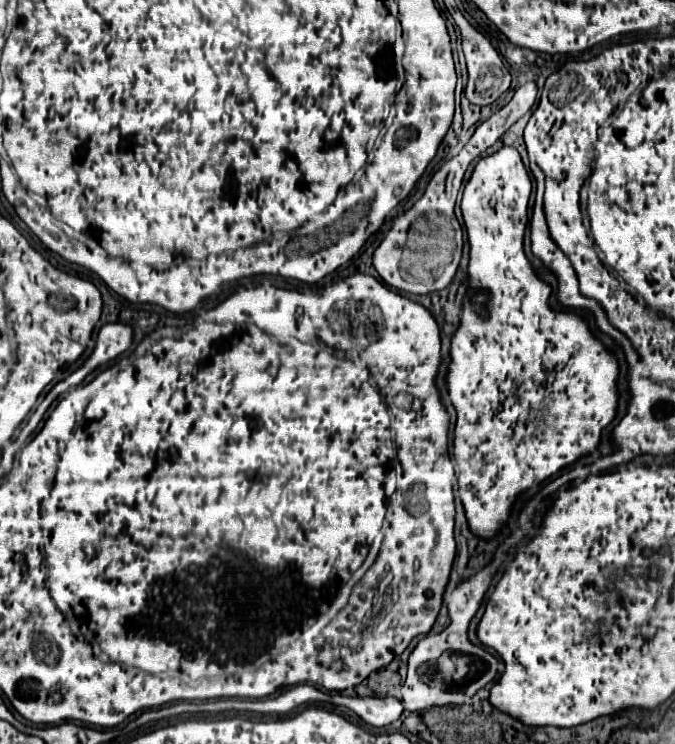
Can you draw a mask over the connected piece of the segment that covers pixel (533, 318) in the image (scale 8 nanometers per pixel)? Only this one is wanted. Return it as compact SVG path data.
M503 147L493 155L483 157L475 169L471 179L465 185L463 191L463 201L461 201L461 211L463 211L463 221L465 221L465 229L467 229L467 237L469 237L469 245L471 245L471 259L469 259L469 283L471 283L471 291L475 289L487 289L491 295L491 301L487 305L487 313L485 317L473 313L469 301L465 301L465 309L461 313L461 325L457 329L457 333L451 339L451 365L449 365L449 375L447 375L448 393L453 401L456 411L456 424L453 431L453 449L452 455L455 458L456 465L459 465L459 495L465 507L465 515L469 521L469 527L473 529L473 533L481 535L481 537L493 537L501 525L505 525L507 517L509 517L509 509L515 501L515 497L521 491L535 491L545 479L549 479L551 475L555 475L561 467L571 465L575 459L579 459L581 455L593 451L601 439L601 429L605 429L613 417L615 417L615 409L617 409L617 389L615 389L615 381L617 381L617 361L615 357L603 349L603 345L599 345L599 341L593 339L593 335L589 333L587 325L583 319L579 319L573 313L555 313L549 307L549 295L551 295L551 287L547 283L543 283L531 269L525 253L523 253L523 233L525 233L525 225L527 225L527 203L529 203L529 195L531 195L531 179L525 171L525 165L517 153L517 149L513 147Z

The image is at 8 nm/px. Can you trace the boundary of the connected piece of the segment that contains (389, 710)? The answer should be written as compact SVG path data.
M357 697L357 715L373 727L385 727L401 713L403 705L395 697Z

